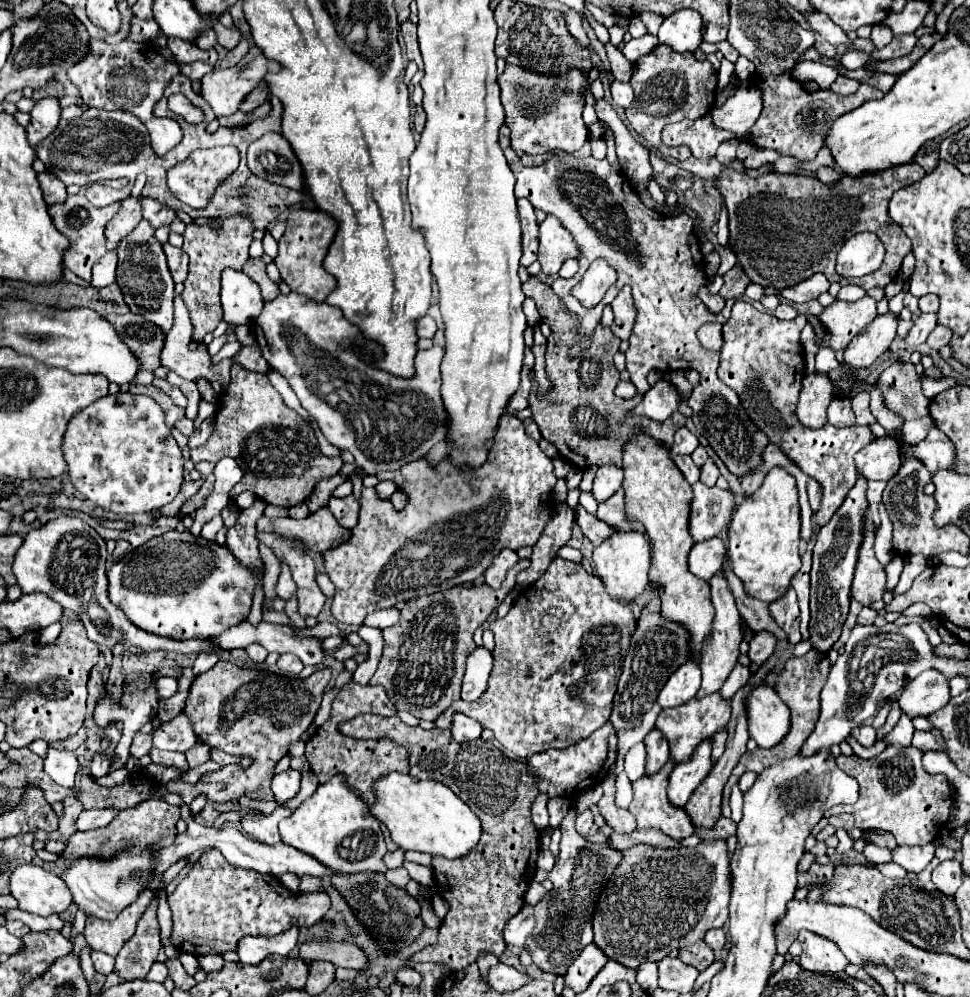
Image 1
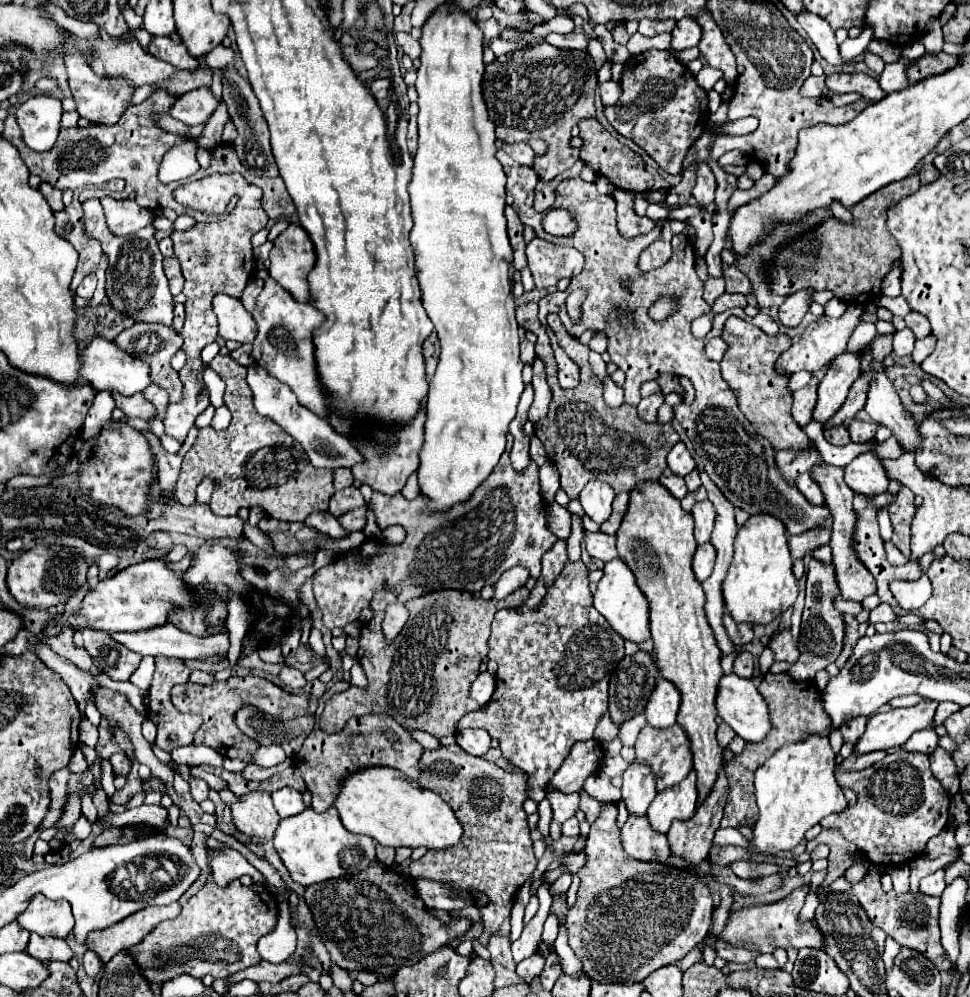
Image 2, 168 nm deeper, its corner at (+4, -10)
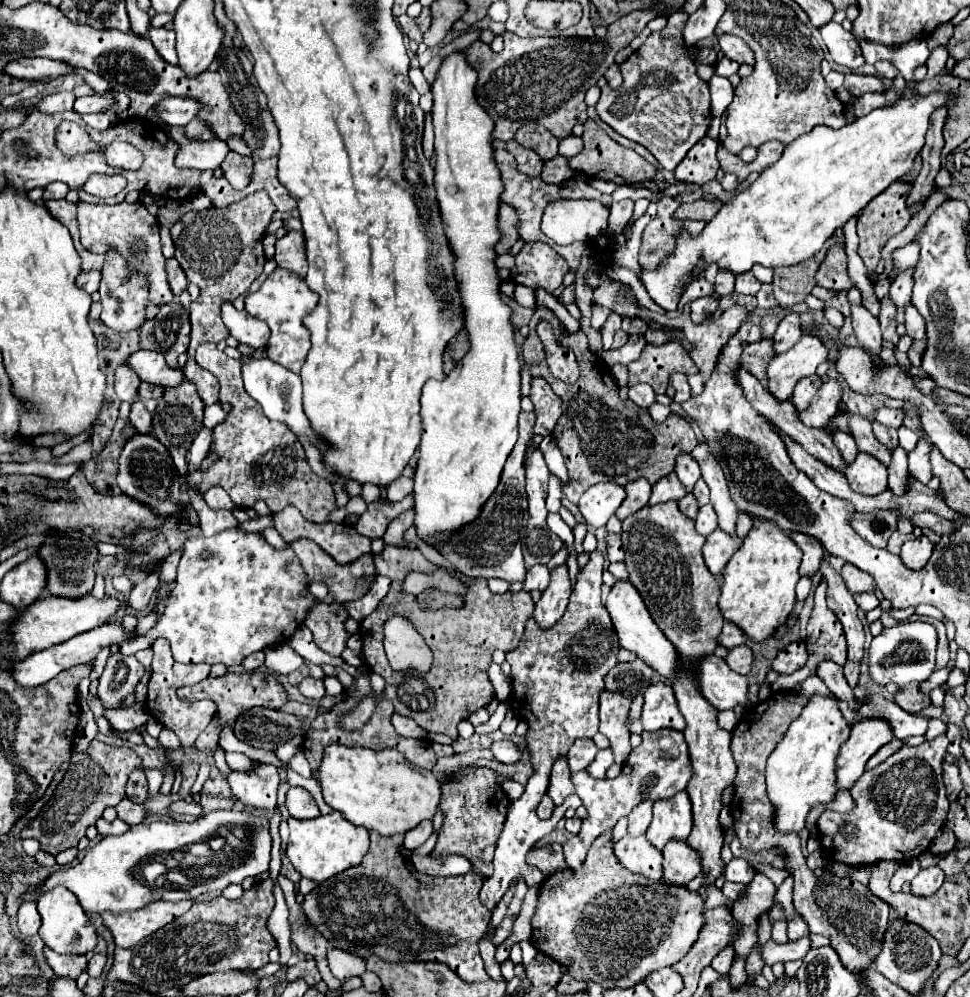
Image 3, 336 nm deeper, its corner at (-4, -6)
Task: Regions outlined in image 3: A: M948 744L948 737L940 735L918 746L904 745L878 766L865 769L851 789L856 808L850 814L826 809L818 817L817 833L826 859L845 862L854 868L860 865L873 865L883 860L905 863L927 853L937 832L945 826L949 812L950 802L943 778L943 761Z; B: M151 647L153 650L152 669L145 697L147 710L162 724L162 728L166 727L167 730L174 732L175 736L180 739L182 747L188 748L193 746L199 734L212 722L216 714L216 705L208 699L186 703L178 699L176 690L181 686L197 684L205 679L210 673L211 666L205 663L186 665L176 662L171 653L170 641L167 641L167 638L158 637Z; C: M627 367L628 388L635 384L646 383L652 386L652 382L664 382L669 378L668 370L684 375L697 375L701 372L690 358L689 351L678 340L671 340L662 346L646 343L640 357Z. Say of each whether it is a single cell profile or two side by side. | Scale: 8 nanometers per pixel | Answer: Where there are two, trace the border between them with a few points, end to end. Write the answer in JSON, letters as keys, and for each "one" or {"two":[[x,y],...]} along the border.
{"A":"one","B":"one","C":"one"}

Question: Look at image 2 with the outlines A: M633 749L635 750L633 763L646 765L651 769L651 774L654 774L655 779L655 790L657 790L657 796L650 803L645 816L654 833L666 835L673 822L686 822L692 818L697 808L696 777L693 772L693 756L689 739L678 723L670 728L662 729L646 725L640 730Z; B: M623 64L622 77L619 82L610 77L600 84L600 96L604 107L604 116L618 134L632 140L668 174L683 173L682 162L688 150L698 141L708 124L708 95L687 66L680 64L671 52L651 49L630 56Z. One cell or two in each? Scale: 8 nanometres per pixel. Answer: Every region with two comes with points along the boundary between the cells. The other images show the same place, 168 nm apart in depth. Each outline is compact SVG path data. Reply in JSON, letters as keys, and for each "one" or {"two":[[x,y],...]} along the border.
{"A":{"two":[[692,771],[677,784],[657,792]]},"B":{"two":[[619,83],[621,90],[619,98],[611,105],[605,106]]}}

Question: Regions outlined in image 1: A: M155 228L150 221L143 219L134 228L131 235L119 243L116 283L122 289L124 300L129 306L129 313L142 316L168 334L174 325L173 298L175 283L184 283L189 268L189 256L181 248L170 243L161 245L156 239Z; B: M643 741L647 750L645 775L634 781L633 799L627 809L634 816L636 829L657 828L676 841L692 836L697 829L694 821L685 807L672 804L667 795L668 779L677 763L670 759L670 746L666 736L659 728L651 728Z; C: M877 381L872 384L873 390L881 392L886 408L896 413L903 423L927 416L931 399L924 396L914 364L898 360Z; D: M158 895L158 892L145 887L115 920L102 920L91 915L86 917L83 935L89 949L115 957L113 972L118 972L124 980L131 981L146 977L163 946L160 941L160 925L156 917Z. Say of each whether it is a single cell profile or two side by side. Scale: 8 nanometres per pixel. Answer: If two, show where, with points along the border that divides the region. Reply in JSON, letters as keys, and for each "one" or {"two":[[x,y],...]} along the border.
{"A":{"two":[[162,245],[168,271],[175,282]]},"B":{"two":[[669,757],[655,772],[645,775]]},"C":"one","D":{"two":[[153,892],[149,904],[139,917],[133,934],[121,946],[115,957]]}}

